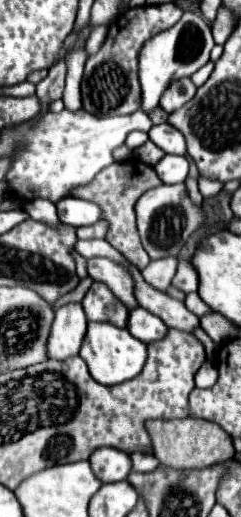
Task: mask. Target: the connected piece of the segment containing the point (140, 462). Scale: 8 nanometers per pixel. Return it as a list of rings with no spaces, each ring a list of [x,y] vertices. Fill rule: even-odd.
[[[132,453],[130,459],[132,459],[132,469],[142,471],[142,473],[154,471],[160,465],[160,461],[150,453]]]

